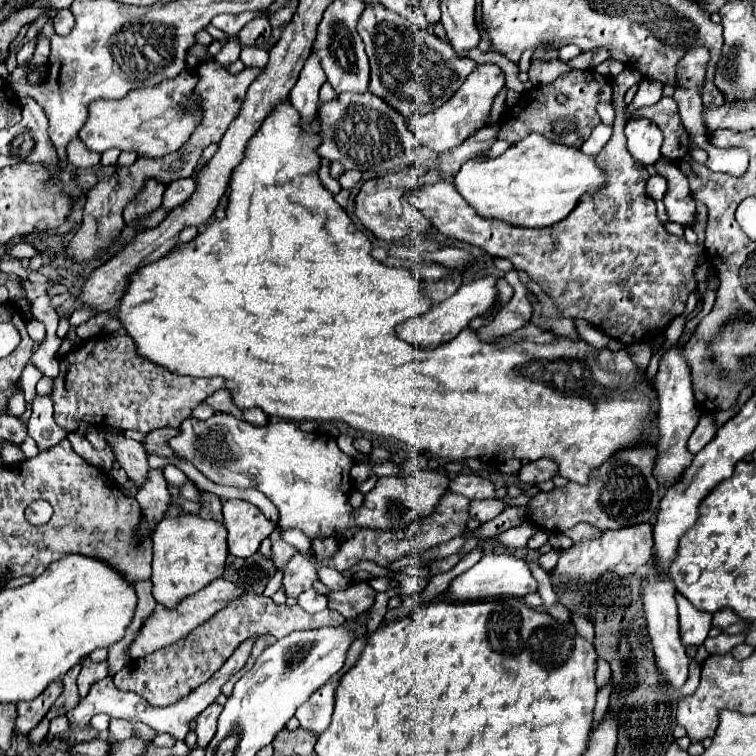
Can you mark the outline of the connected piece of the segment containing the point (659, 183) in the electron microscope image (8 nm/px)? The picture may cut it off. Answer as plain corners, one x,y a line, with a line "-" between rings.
652,175
652,177
648,179
646,187
648,187
648,195
650,195
652,199
658,199
658,197
664,197
664,193
666,193
666,189
668,189
668,181
666,181
662,175

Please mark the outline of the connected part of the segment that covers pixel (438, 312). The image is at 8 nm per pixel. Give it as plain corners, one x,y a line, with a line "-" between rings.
484,275
480,279
464,283
454,293
454,297
450,297
442,303
436,303
424,315
414,317
414,319
398,325
398,337
416,345
416,347
426,347
426,349
436,347
440,343
446,343
446,341
454,339
464,327
468,327
474,317
480,317
486,311
490,311
494,307
494,297
496,295
498,295
498,277
494,277
494,275

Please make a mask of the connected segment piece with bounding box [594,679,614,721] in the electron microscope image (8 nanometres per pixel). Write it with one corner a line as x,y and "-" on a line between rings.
610,679
610,681
608,681
604,687
600,687
600,691
598,691
598,699
596,699
594,708
594,721
602,719
606,707
608,707
608,701
610,701
610,695
612,695
612,683
614,683
614,681

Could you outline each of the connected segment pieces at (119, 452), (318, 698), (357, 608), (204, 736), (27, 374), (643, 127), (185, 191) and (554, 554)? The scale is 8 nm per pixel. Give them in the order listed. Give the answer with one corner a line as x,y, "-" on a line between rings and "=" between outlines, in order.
106,433
106,441
112,445
112,451
116,455
116,461
120,463
120,467
126,469
128,477
136,483
136,487
140,487
146,479
148,473
148,461
146,461
146,449
142,447
140,441
128,439
122,433
=
330,681
322,685
318,691
314,691
314,695
310,695
310,699
298,707
296,719
300,721
302,729
320,735
330,725
332,711
334,711
334,683
=
354,581
342,591
328,593
328,607
342,613
346,619
354,619
358,613
368,611
374,603
376,591
368,581
=
212,703
206,711
202,711
202,715
198,715
198,719
196,719
196,735
198,735
198,745
200,747
206,747
212,741
220,713
222,713
222,705
=
30,363
30,365
24,367
20,381
22,381
22,387
24,387
24,397
26,397
26,413
22,415
22,419
28,419
30,417
30,401
36,395
36,383
40,379
42,379
42,373
40,373
40,369
36,365
=
646,117
630,119
624,127
624,135
628,139
628,151
642,165
652,165
660,159
662,133
660,129
=
176,179
174,183
170,183
164,191
164,207
166,209
176,209
180,205
184,205
192,193
196,191
196,179
=
552,549
552,551
544,553
544,555
540,555
540,559
538,559
538,565
540,565
544,571
552,571
552,569
554,569
554,563
558,561
558,555
560,555
560,551

